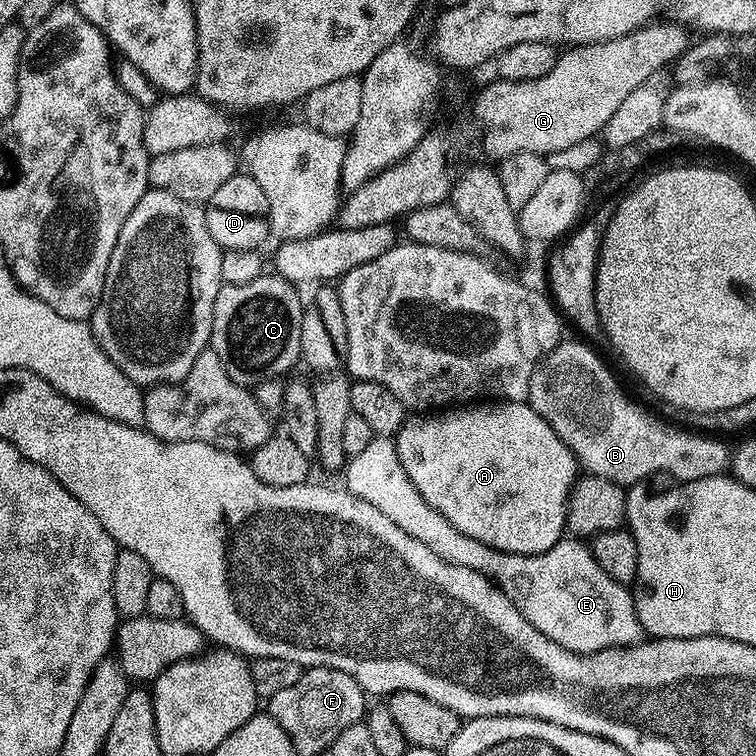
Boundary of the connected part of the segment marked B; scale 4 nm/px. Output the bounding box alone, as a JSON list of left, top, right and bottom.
[527,339,730,486]

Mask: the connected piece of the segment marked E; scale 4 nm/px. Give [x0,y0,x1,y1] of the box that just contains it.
[342,436,645,656]

